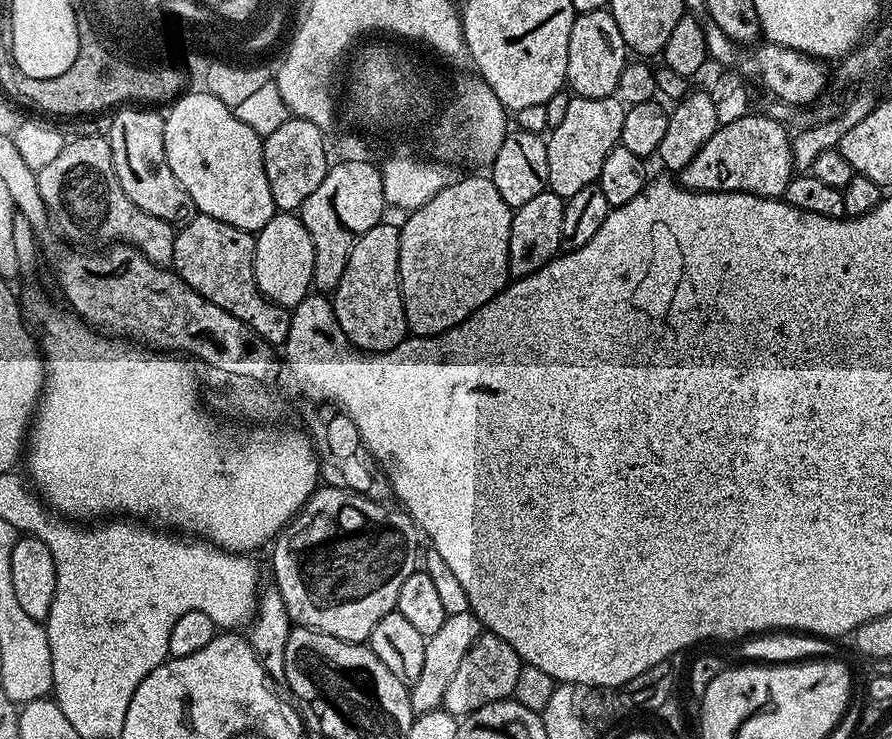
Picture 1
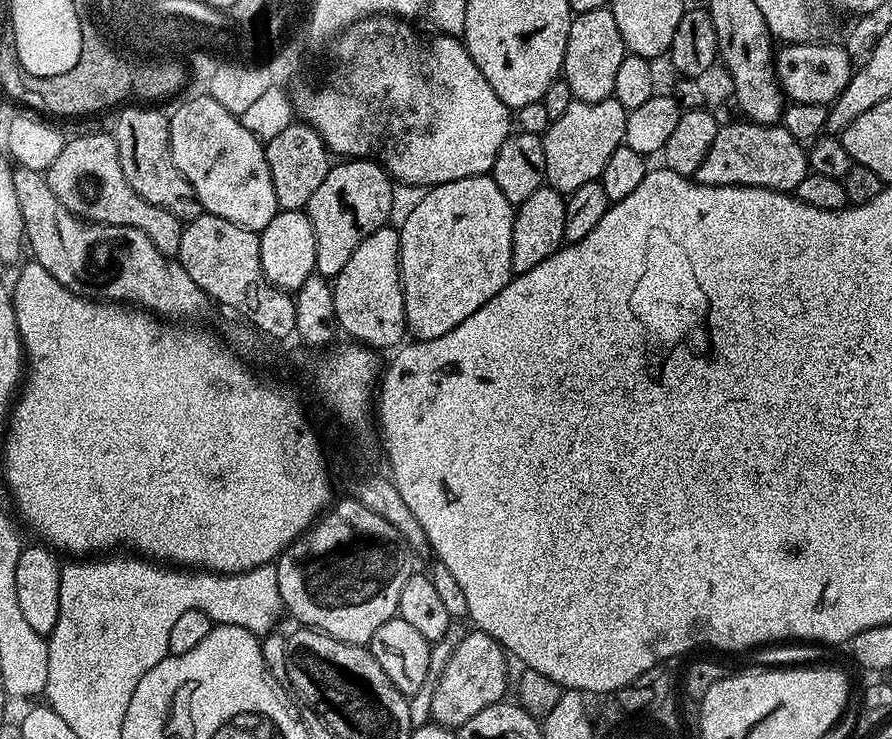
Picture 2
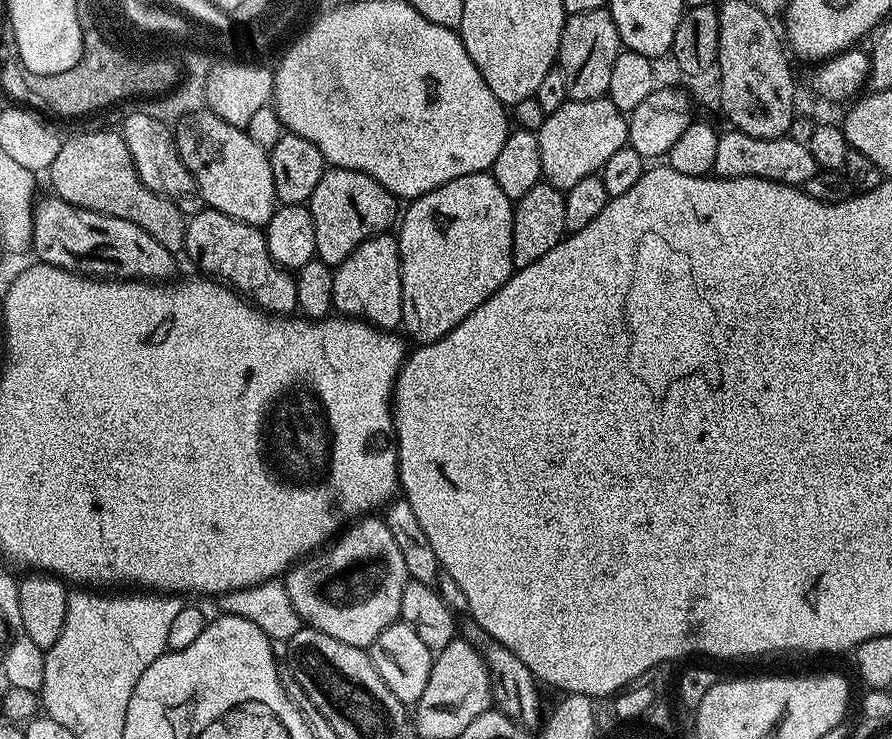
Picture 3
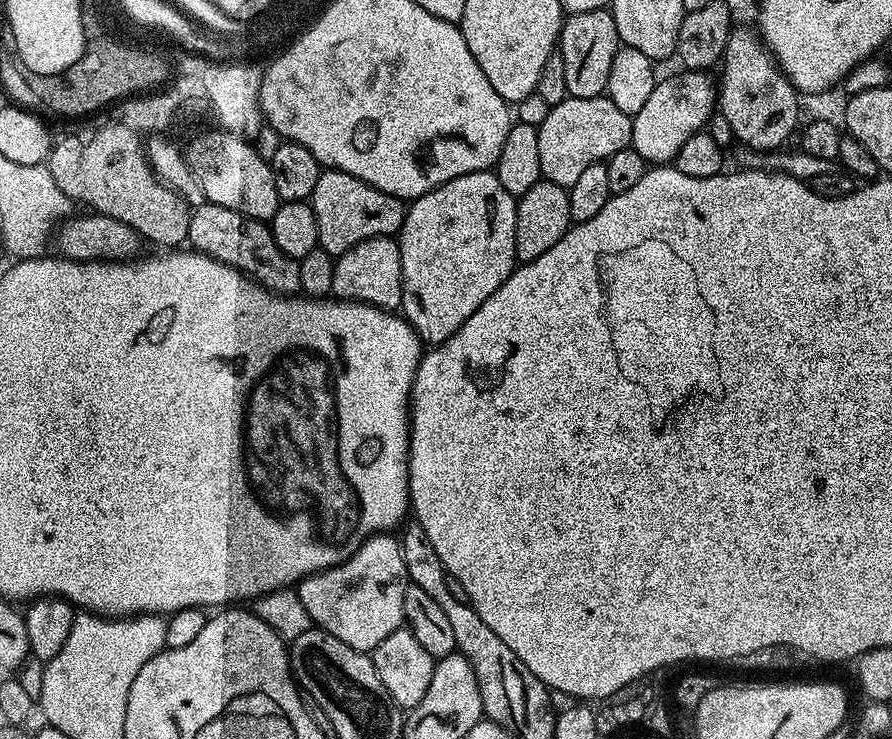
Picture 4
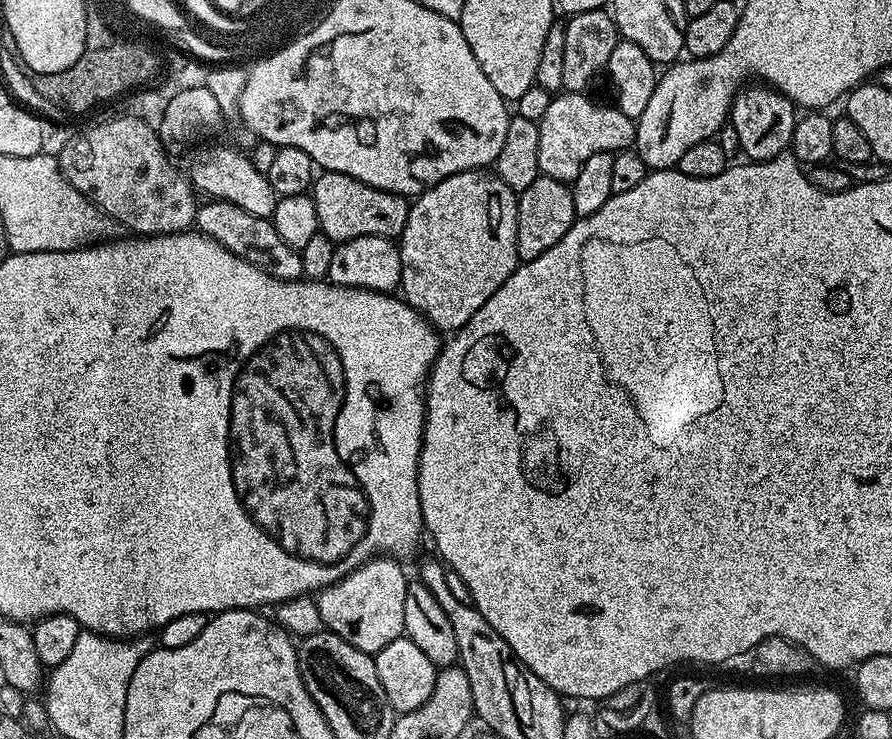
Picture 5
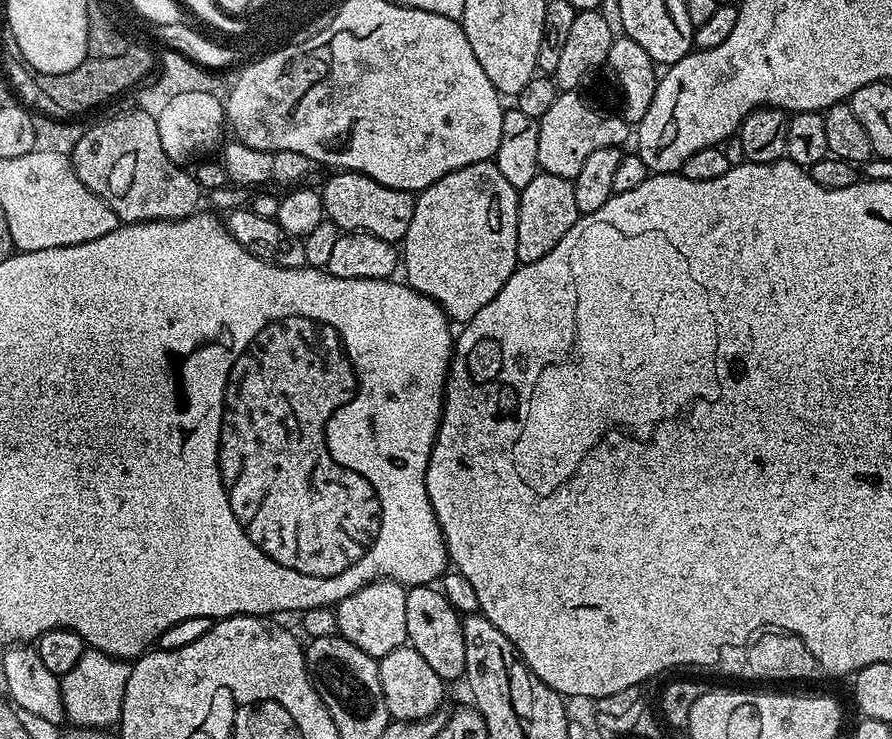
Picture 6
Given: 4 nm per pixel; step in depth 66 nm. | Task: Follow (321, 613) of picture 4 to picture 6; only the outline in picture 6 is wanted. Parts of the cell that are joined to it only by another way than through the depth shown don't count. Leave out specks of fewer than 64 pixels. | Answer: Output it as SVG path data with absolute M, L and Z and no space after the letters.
M377 578L362 586L362 590L354 590L354 594L342 598L334 611L337 633L354 642L354 646L366 654L379 658L408 644L406 588L397 580Z

